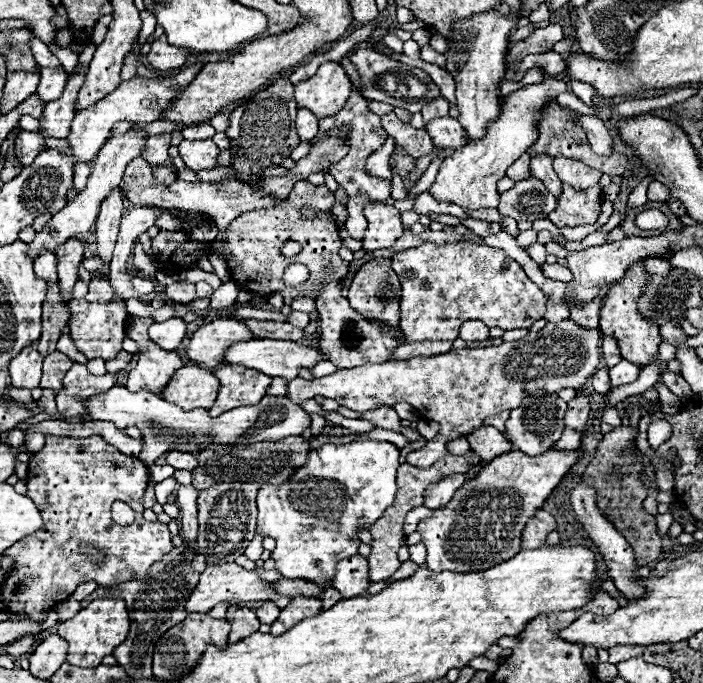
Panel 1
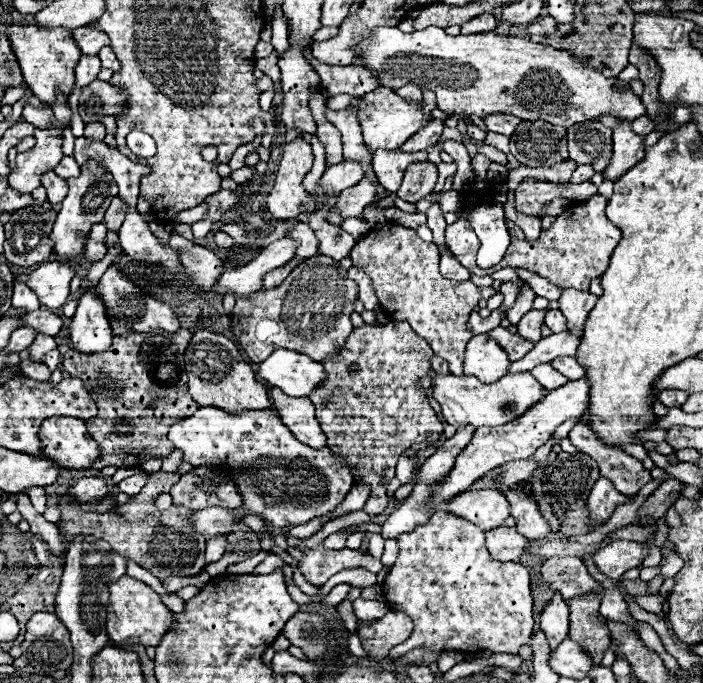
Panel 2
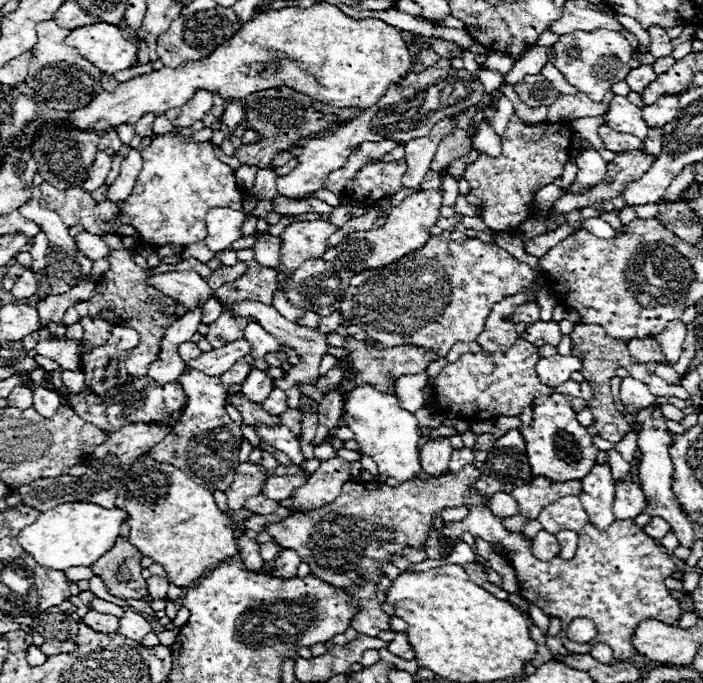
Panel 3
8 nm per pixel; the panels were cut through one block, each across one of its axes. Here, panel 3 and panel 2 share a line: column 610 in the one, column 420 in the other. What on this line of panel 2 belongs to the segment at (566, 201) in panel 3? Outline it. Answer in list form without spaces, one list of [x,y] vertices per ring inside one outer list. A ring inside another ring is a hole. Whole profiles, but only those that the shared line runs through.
[[[426,160],[412,162],[404,172],[404,180],[402,180],[402,186],[396,196],[406,202],[416,204],[420,198],[434,192],[436,182],[438,182],[436,164],[426,162]]]

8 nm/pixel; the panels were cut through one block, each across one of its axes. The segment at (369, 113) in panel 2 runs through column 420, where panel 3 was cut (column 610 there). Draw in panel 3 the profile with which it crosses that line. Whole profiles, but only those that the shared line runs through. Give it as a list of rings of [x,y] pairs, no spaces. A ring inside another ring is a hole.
[[[624,96],[612,98],[610,110],[604,118],[606,118],[606,124],[616,132],[632,134],[632,136],[638,136],[640,140],[646,140],[648,136],[648,124],[642,118],[642,108],[634,106]]]

